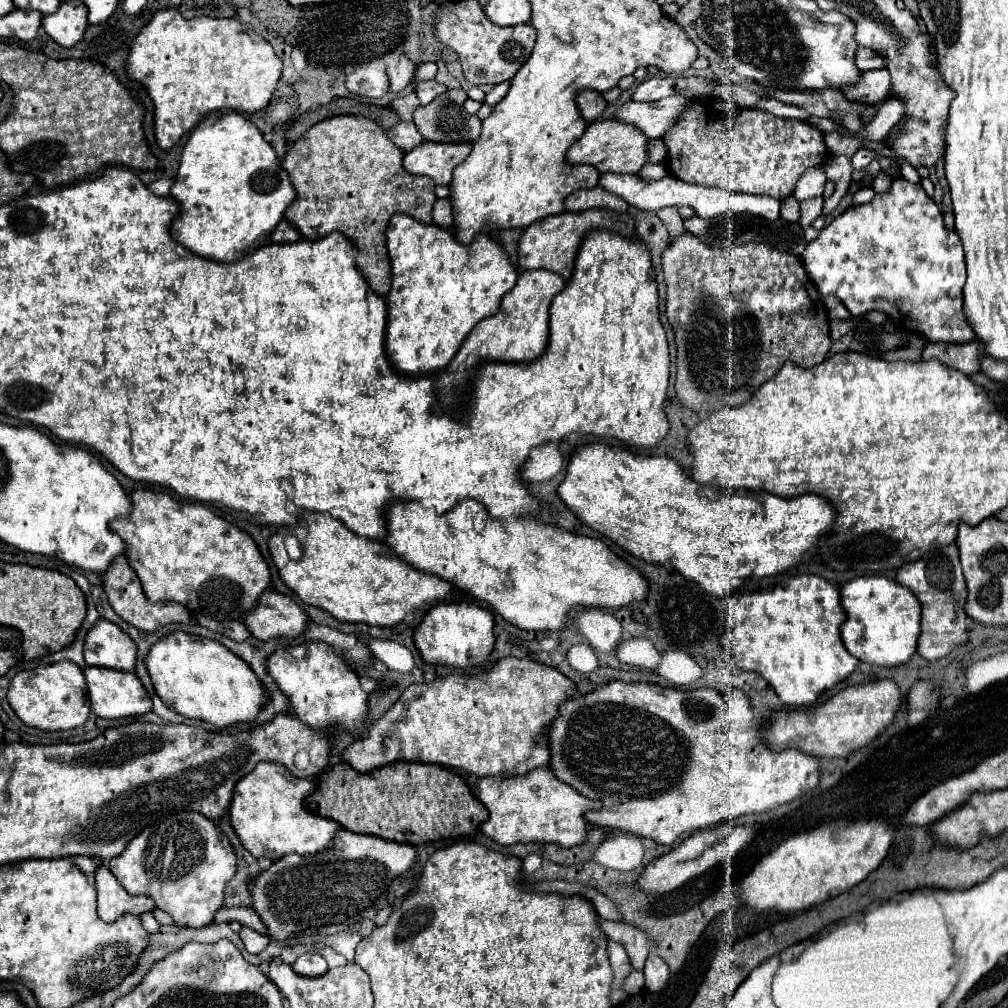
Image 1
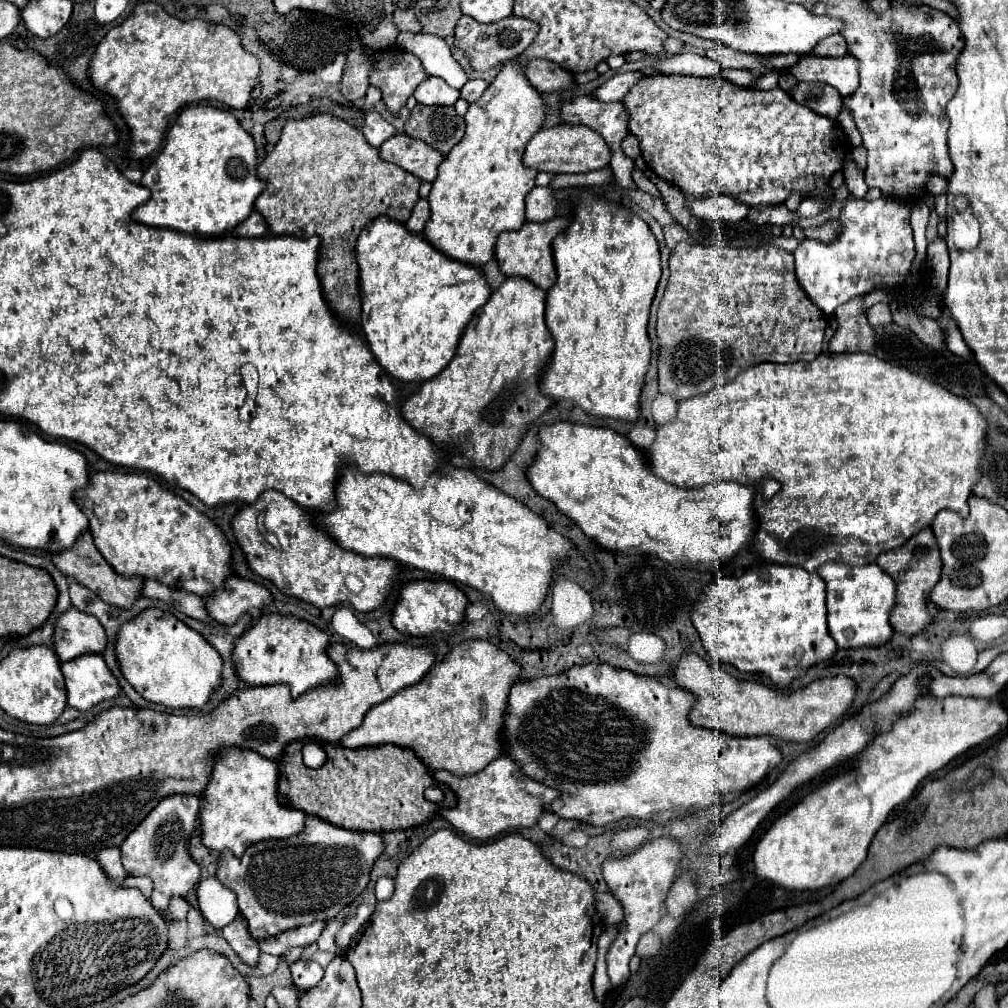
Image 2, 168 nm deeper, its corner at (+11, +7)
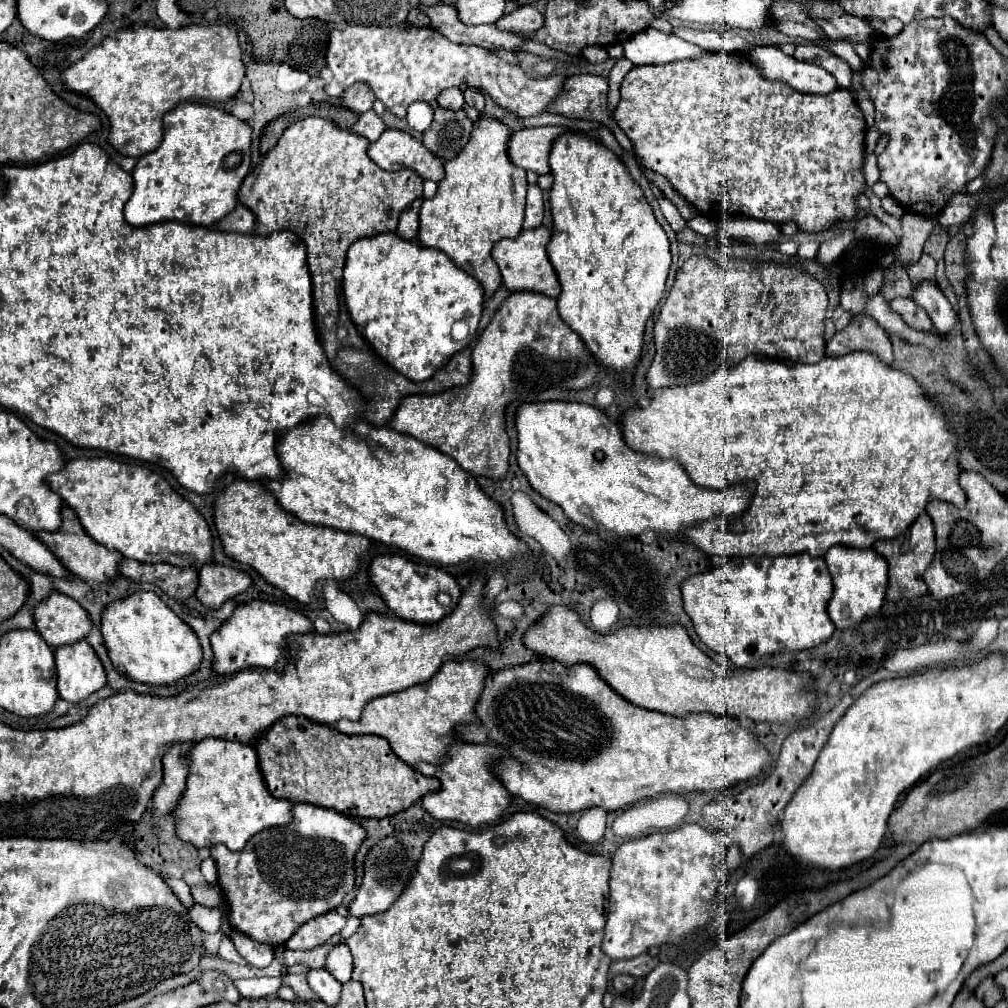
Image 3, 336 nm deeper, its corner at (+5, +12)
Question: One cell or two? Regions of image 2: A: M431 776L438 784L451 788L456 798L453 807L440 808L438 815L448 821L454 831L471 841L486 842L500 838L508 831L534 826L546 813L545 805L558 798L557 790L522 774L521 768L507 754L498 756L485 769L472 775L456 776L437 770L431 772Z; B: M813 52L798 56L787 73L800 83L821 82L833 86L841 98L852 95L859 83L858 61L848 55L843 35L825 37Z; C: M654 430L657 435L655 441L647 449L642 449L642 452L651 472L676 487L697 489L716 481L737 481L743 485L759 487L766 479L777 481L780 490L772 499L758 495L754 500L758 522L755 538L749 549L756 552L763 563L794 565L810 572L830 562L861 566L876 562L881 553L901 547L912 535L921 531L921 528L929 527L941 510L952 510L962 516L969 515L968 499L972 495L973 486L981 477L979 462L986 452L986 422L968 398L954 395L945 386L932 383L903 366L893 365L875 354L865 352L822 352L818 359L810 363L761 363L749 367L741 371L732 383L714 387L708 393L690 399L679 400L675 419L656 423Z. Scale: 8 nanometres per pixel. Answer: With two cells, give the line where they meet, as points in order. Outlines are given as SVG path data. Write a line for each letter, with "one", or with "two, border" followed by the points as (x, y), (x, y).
A: one
B: two, border (814, 54), (816, 53), (820, 56), (847, 54)
C: one

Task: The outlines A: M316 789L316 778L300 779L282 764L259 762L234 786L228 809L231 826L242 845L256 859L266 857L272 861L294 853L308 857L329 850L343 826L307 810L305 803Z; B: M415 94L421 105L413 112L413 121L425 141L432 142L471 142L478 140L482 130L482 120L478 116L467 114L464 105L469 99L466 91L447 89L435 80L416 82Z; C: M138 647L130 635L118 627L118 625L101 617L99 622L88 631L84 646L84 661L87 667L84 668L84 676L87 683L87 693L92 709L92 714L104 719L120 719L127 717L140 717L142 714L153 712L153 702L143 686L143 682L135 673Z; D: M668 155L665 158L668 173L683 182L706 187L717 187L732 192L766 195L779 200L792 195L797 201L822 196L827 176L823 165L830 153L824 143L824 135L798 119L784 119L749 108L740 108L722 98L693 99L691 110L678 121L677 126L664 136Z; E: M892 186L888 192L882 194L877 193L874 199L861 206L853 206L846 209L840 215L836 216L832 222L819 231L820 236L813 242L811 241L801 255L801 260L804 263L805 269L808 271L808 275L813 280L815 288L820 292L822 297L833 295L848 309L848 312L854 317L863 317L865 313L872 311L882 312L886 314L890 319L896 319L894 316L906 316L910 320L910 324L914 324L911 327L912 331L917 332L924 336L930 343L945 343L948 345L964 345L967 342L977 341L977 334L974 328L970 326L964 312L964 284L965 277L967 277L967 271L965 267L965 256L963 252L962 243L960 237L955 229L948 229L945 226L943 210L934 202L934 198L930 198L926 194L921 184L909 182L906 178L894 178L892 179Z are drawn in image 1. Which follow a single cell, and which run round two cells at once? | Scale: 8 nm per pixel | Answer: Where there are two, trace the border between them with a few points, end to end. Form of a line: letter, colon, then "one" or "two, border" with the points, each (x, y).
A: one
B: two, border (446, 88), (442, 93), (421, 105)
C: two, border (87, 666), (104, 666), (134, 672)
D: two, border (822, 165), (817, 164), (808, 167), (799, 176), (793, 187), (793, 193)
E: one

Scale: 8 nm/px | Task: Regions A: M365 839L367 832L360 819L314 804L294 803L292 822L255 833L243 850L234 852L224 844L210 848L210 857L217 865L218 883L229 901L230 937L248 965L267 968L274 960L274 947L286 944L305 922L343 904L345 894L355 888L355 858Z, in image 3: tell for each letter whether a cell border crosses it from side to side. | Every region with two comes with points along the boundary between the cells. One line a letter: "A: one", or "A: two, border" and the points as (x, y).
A: two, border (232, 929), (236, 928), (246, 936), (273, 947)

